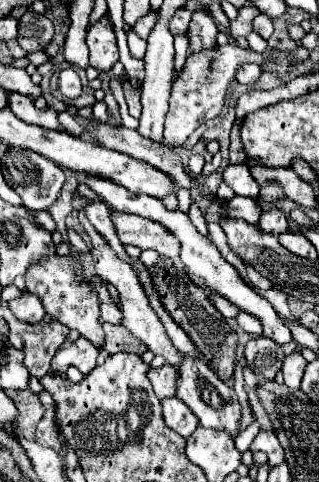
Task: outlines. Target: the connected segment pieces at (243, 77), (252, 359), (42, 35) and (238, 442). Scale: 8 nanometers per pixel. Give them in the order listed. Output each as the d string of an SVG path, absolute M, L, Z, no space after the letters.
M245 64L245 66L239 68L239 72L237 72L237 82L239 82L239 84L245 84L245 86L251 86L253 82L257 82L259 74L261 74L261 68L259 68L257 64Z
M259 336L247 342L245 358L247 366L259 376L259 380L275 380L283 366L285 352L283 346L277 346L273 340Z
M27 10L19 18L17 42L27 54L31 54L31 52L37 52L37 50L45 50L47 44L53 38L53 32L55 32L53 22L47 16L41 16L41 14Z
M252 411L252 422L251 424L235 439L235 446L240 452L245 452L249 449L251 442L253 442L255 436L260 430L259 423L256 421L256 416Z

